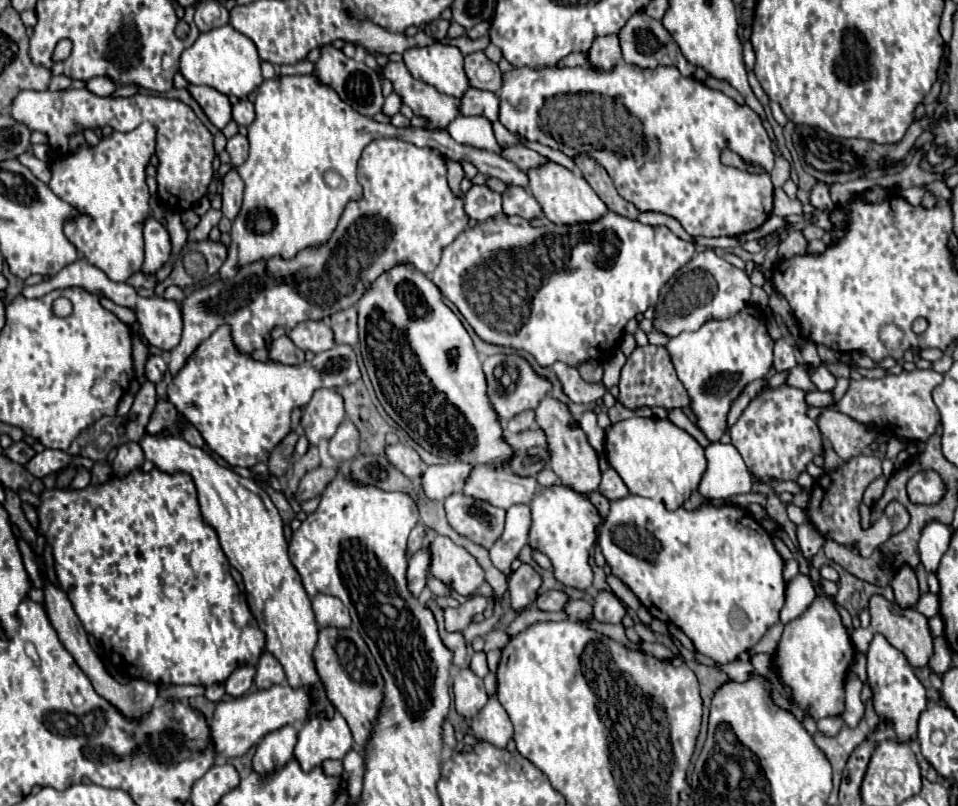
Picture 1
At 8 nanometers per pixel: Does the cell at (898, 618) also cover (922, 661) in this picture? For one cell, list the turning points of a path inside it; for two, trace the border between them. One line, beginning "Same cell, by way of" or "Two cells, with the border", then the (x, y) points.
Same cell, by way of (921, 646)

